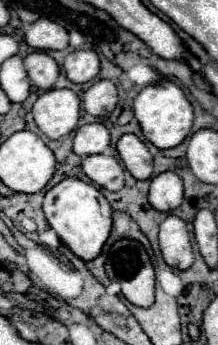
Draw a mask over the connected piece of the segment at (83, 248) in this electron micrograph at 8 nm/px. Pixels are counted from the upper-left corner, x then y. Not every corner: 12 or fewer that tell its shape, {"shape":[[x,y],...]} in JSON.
{"shape":[[66,178],[46,192],[44,214],[84,262],[112,230],[96,186]]}

